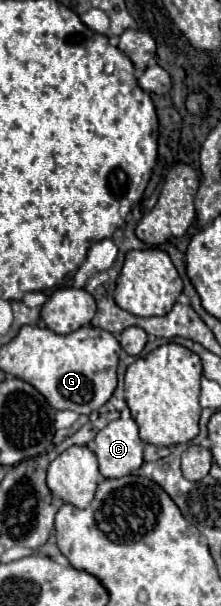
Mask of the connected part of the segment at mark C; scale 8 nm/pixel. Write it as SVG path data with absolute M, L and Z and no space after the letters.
M128 407L120 413L120 418L110 422L96 434L96 450L100 464L100 474L104 478L122 478L142 466L144 442L138 434L138 424L131 418Z

